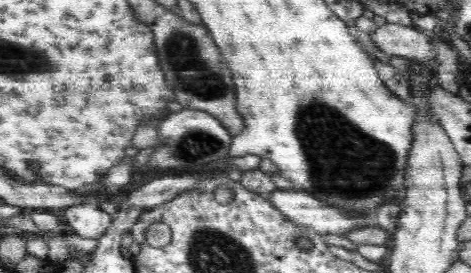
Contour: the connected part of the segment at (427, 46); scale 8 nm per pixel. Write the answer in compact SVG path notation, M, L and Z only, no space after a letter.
M387 23L373 32L371 41L385 54L418 58L420 64L430 64L437 68L437 59L432 54L430 40L411 27Z

